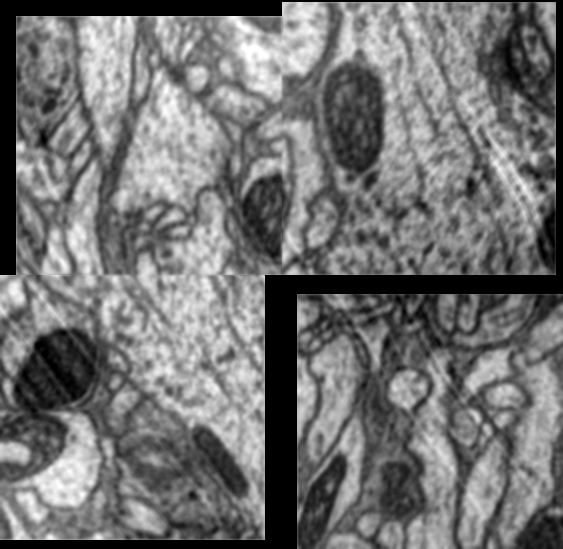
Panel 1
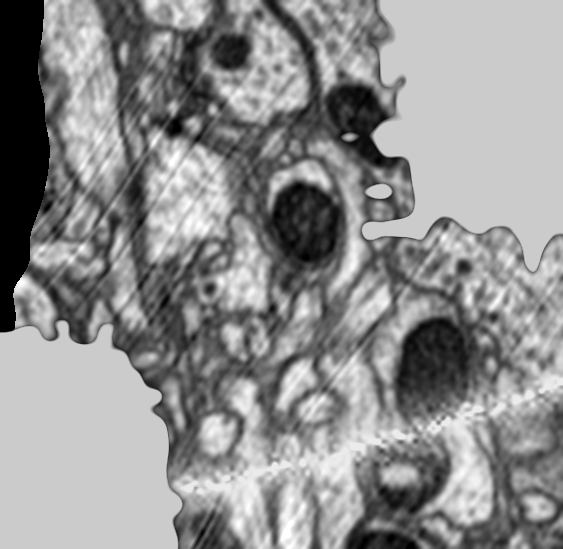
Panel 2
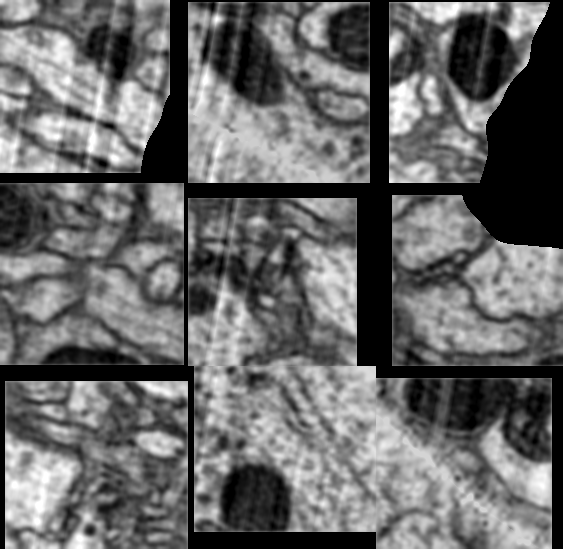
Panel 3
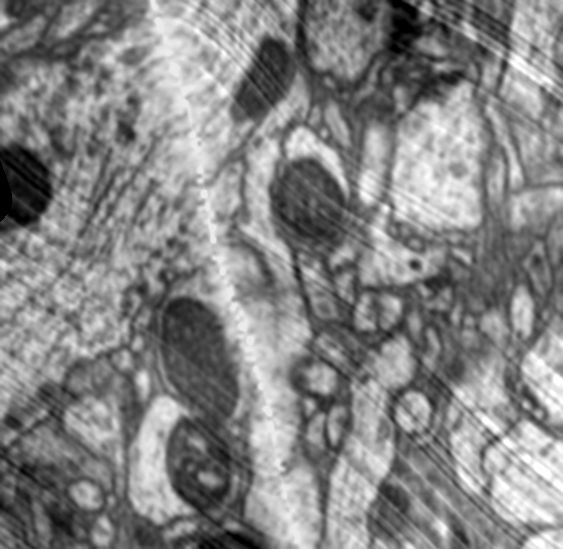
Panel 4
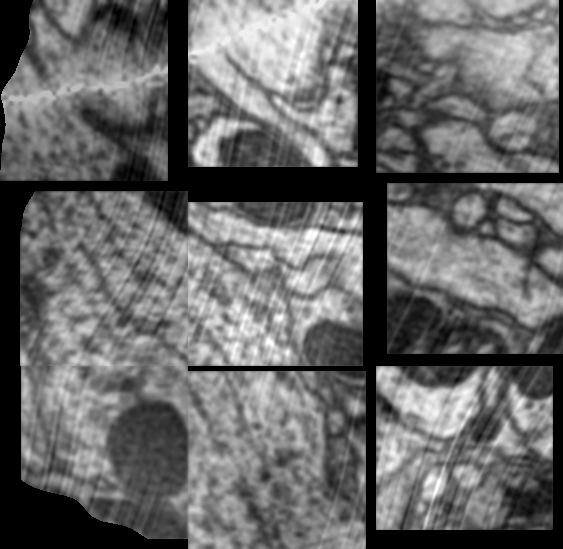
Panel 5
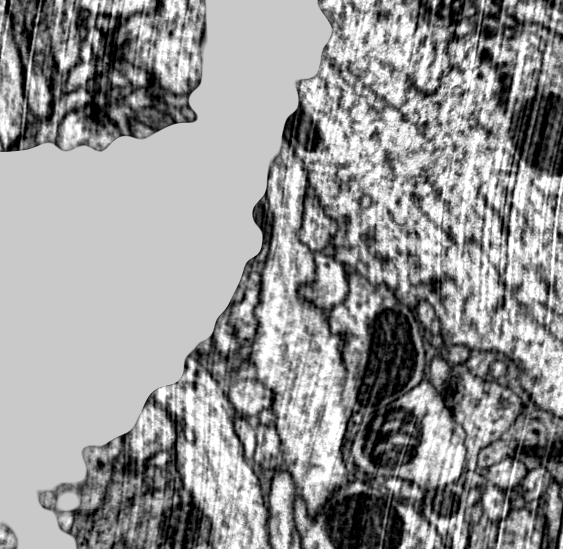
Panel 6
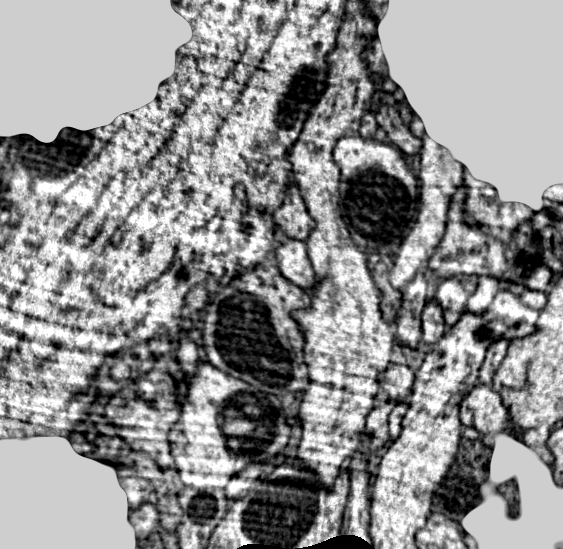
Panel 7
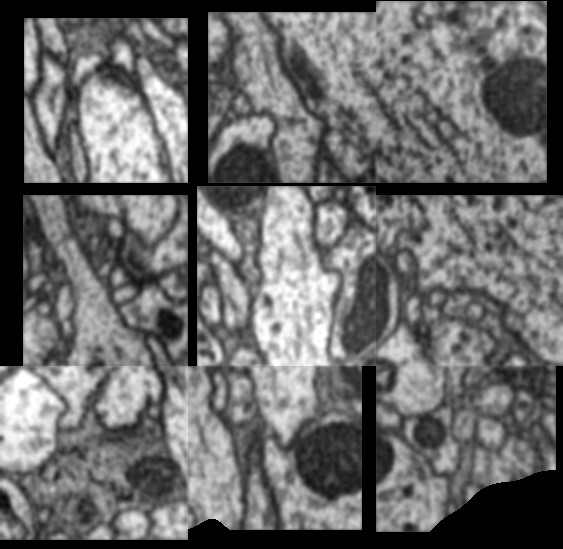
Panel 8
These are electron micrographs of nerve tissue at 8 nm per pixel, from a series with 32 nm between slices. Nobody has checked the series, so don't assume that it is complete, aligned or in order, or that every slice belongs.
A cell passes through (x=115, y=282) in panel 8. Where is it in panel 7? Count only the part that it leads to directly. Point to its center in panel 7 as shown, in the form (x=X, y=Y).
(x=540, y=278)

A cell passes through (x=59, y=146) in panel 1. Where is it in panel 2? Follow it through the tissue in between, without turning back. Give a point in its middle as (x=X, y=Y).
(x=79, y=224)

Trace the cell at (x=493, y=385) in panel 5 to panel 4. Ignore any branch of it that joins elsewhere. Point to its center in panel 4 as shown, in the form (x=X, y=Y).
(x=182, y=528)

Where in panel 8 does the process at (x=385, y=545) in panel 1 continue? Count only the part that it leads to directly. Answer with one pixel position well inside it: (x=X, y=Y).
(x=176, y=523)

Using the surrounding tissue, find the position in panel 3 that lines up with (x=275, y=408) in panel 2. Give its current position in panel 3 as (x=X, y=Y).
(x=173, y=244)

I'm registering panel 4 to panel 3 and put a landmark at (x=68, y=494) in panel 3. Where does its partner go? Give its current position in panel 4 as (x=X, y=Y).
(x=441, y=229)

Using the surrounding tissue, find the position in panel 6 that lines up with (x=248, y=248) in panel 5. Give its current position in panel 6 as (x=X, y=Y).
(x=303, y=215)

